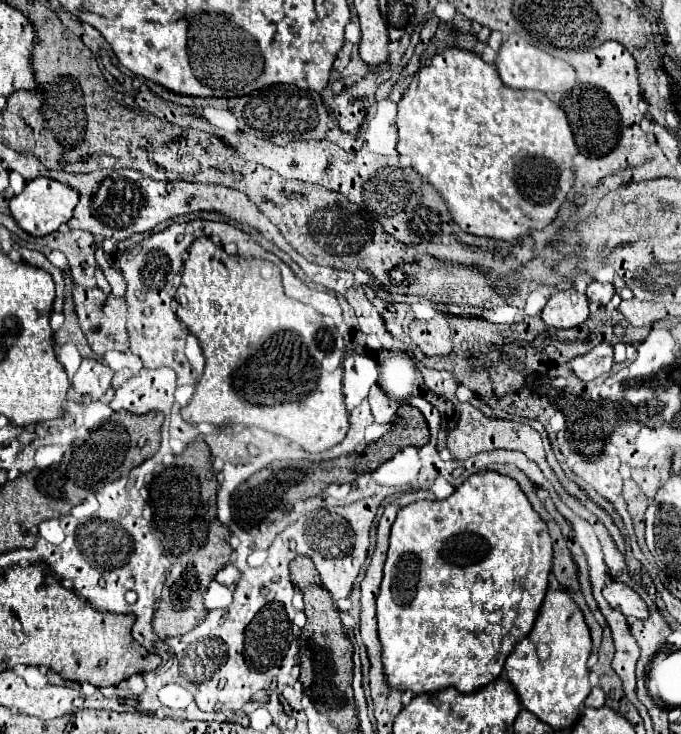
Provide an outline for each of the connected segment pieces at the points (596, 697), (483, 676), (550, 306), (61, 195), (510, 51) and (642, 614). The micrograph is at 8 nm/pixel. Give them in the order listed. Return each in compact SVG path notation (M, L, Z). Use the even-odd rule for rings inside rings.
M593 688L591 694L589 694L587 700L585 700L585 706L589 706L589 708L601 708L603 702L605 702L603 690L601 690L601 688Z
M485 472L485 474L473 474L469 476L447 500L441 502L413 502L399 510L393 528L391 528L391 544L387 552L385 572L381 590L377 596L377 634L381 642L381 662L383 662L383 674L387 678L387 684L391 684L393 690L411 690L413 694L427 694L437 692L441 688L455 688L461 694L471 694L495 678L501 676L507 656L513 652L515 644L527 638L527 634L533 628L533 622L539 614L539 608L543 604L547 586L549 586L549 572L553 566L553 546L547 532L547 524L541 520L541 516L531 508L527 496L521 492L519 484L509 478L501 476L497 472Z
M575 288L553 292L541 312L543 322L553 328L579 326L587 320L587 316L589 316L589 300Z
M35 178L25 184L23 192L15 198L11 198L11 216L19 224L21 230L25 230L31 236L47 236L55 232L61 224L67 224L73 216L73 210L79 202L79 192L71 186L65 186L57 180L49 178Z
M509 34L505 38L505 42L501 44L499 52L497 52L497 72L501 76L501 80L509 86L509 88L519 88L519 90L539 90L539 92L571 92L571 88L575 86L577 78L575 78L575 70L571 64L567 64L565 60L553 58L551 54L539 50L537 46L529 44L527 40L523 40L519 34Z
M609 582L603 588L603 598L611 604L611 608L619 610L625 618L647 618L649 608L641 600L641 596L623 582Z

